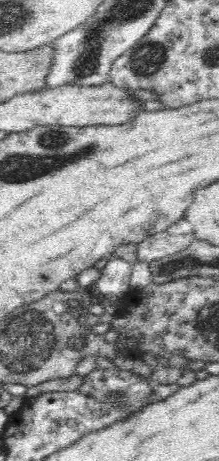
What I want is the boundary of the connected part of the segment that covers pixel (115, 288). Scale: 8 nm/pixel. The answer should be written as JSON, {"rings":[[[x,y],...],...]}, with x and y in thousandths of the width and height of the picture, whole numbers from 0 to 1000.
{"rings":[[[511,557],[434,612],[425,638],[447,644],[498,640],[521,653],[580,644],[594,633],[603,573],[548,557]]]}

